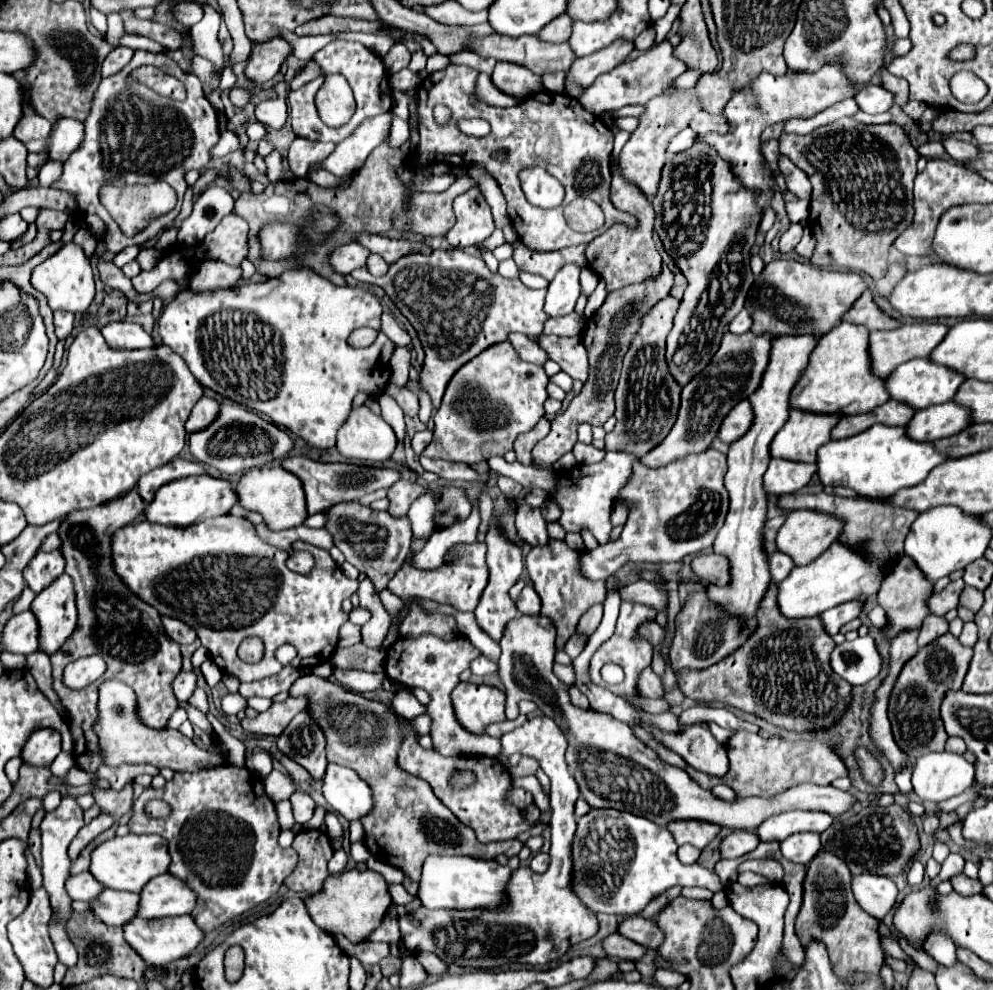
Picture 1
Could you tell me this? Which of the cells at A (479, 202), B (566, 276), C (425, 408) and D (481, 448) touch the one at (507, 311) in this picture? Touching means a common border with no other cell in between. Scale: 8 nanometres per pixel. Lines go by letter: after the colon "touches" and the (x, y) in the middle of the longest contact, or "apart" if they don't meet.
A: touches (460, 248)
B: touches (544, 303)
C: touches (428, 394)
D: touches (464, 364)

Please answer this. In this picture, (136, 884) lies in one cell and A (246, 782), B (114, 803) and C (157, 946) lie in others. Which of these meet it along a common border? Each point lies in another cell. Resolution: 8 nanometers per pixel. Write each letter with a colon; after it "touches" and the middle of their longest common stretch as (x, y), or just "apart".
A: touches (160, 836)
B: apart
C: apart

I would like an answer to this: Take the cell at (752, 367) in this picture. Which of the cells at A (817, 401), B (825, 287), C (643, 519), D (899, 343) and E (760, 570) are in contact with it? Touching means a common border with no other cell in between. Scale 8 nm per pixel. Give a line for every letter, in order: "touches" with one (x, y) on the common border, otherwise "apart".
A: apart
B: touches (761, 334)
C: touches (673, 461)
D: apart
E: touches (765, 370)

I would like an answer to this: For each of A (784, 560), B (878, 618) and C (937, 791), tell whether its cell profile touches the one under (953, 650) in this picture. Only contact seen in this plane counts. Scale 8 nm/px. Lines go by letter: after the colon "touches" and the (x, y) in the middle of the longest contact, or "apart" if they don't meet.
A: apart
B: apart
C: touches (929, 752)

